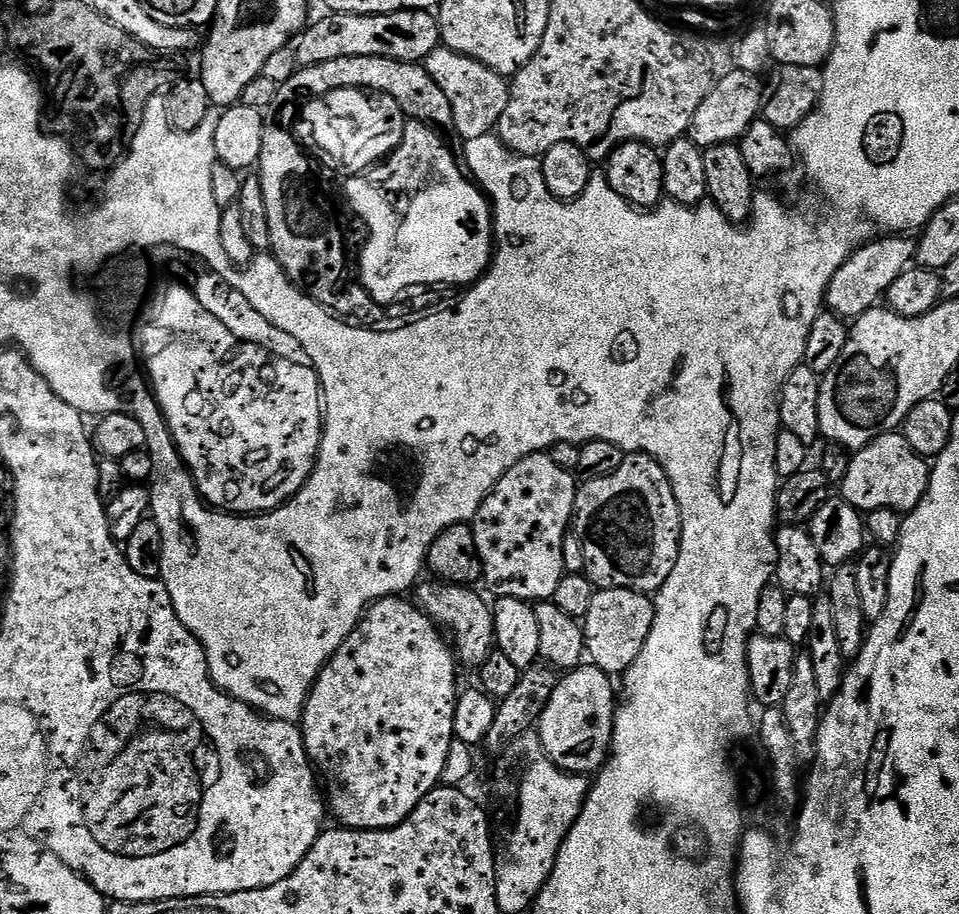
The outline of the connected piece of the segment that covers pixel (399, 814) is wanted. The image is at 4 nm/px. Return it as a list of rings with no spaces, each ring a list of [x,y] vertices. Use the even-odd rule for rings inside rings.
[[[403,595],[387,596],[378,600],[365,612],[358,627],[349,634],[346,642],[338,646],[338,650],[320,671],[316,685],[308,696],[302,717],[304,745],[312,760],[313,769],[322,777],[322,784],[328,787],[326,804],[337,816],[339,823],[346,828],[358,828],[361,832],[377,832],[383,828],[396,828],[438,787],[446,770],[451,744],[455,737],[455,708],[458,697],[456,690],[456,668],[458,657],[453,645],[446,639],[445,633],[428,617],[411,599]]]

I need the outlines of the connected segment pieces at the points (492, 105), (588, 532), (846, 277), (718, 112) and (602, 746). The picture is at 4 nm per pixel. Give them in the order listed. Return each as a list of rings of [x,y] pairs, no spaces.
[[[443,46],[435,48],[422,62],[423,68],[434,78],[434,82],[446,94],[452,107],[456,129],[461,141],[489,135],[499,125],[508,101],[509,81],[490,70],[482,62]]]
[[[644,452],[625,455],[624,461],[613,473],[606,474],[605,477],[594,478],[592,481],[586,481],[579,485],[576,493],[576,510],[574,513],[574,528],[581,538],[581,544],[585,550],[585,566],[586,575],[597,589],[601,588],[625,588],[626,590],[634,590],[645,594],[655,594],[666,582],[666,578],[670,578],[670,570],[674,570],[674,566],[680,557],[680,507],[676,501],[676,495],[672,489],[672,480],[666,474],[666,470],[652,456],[647,456]]]
[[[888,234],[885,237],[885,240],[873,239],[865,243],[848,257],[828,288],[827,311],[843,318],[861,316],[866,310],[877,307],[885,299],[890,286],[894,286],[896,279],[913,267],[917,241],[907,240],[909,237],[904,234]]]
[[[729,70],[706,94],[702,106],[694,114],[687,135],[699,148],[713,148],[719,144],[731,144],[744,136],[751,124],[761,115],[766,100],[766,90],[760,85],[760,76],[751,72]]]
[[[581,666],[571,669],[552,690],[536,732],[543,753],[559,769],[569,773],[590,774],[590,771],[602,768],[607,761],[618,707],[617,697],[614,698],[612,694],[612,680],[613,677],[600,668]]]

